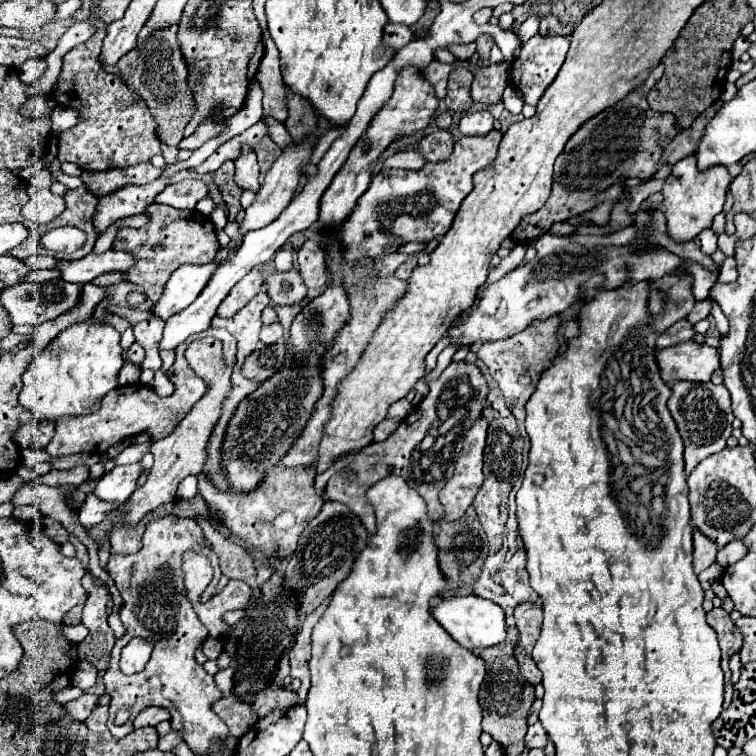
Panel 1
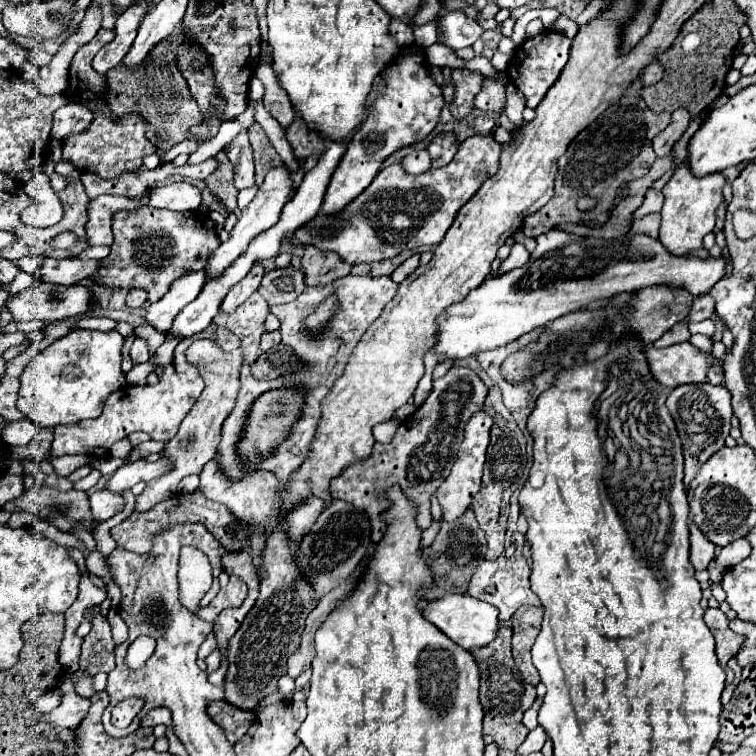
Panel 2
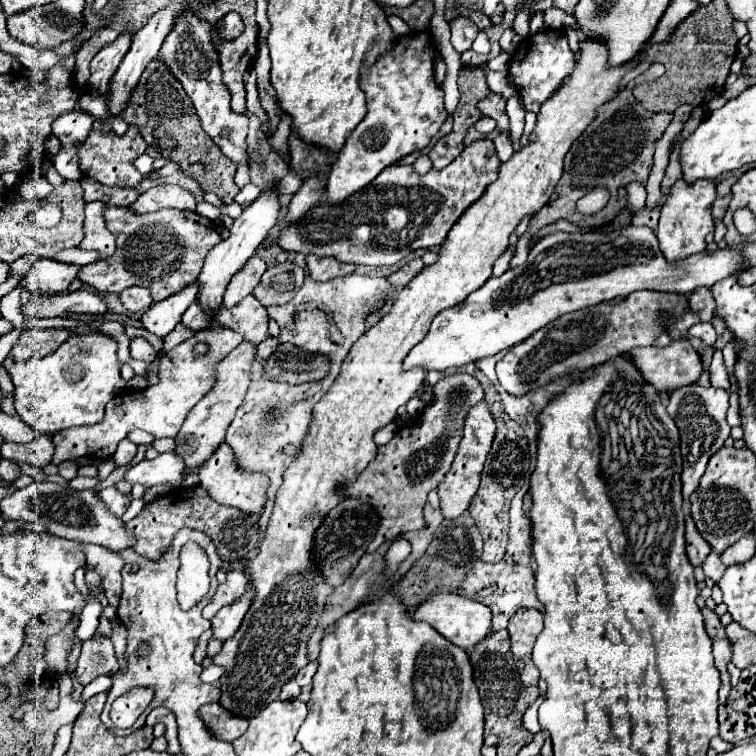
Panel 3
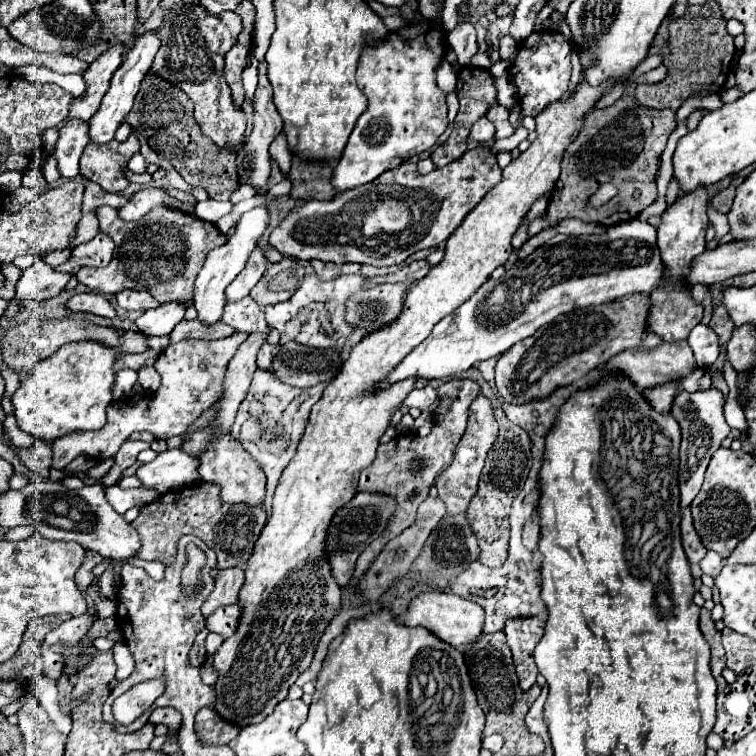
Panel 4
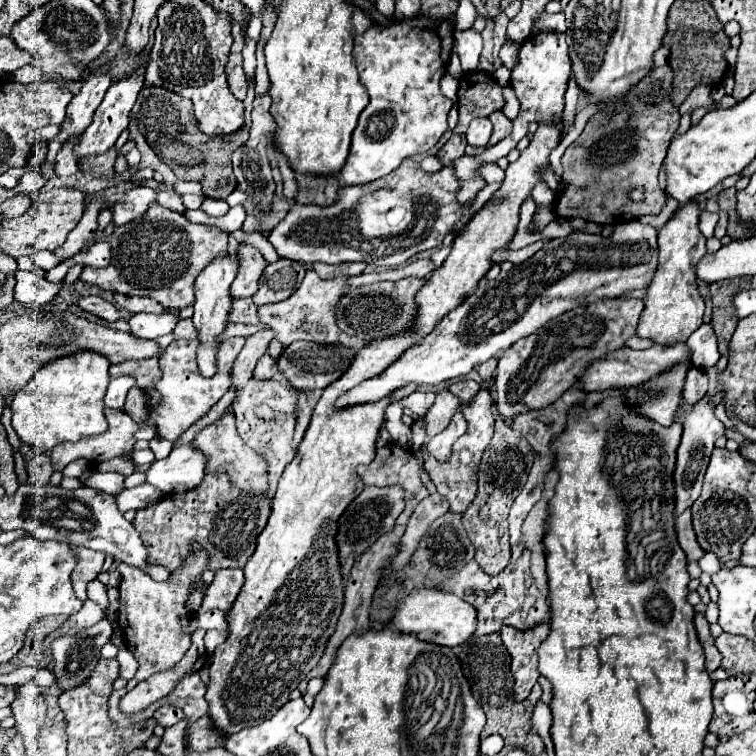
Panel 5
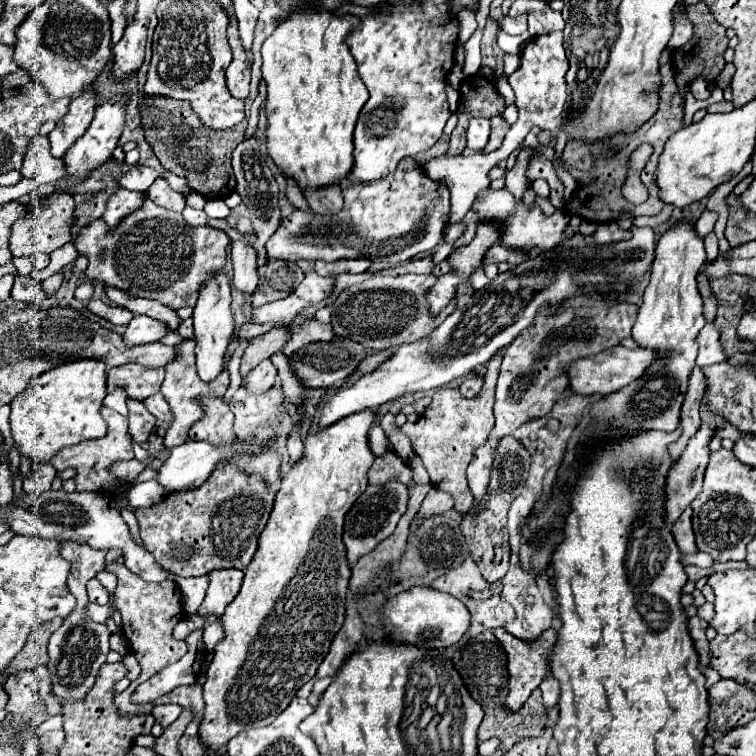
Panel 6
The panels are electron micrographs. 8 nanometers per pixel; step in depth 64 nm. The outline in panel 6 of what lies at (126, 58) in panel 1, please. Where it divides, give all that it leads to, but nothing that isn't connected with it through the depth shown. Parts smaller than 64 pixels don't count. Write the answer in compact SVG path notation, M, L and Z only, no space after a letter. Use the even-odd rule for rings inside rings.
M144 94L138 110L144 136L166 170L186 178L194 192L208 198L226 198L234 192L236 182L232 180L230 158L234 148L244 142L244 130L248 126L246 120L232 130L208 130L186 100L150 98L148 94Z

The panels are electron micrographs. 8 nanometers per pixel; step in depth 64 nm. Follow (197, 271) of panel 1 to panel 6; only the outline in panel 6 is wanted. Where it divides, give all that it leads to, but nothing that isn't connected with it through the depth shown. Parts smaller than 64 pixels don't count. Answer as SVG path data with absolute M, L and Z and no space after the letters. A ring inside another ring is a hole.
M134 316L124 332L124 342L126 346L148 344L160 340L166 334L168 334L166 322L158 322L156 318L146 318L146 316Z

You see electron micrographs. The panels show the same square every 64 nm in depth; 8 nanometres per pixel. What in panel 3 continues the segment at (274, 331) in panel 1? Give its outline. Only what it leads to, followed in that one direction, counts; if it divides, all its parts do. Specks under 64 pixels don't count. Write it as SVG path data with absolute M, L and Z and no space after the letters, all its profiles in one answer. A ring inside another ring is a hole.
M268 336L266 340L262 340L258 346L258 358L268 358L276 350L276 346L278 346L278 338L274 336Z

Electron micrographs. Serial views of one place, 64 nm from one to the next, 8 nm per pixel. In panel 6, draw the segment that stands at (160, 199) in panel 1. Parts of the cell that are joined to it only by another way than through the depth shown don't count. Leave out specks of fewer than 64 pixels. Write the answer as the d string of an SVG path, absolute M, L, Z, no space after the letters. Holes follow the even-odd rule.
M120 188L110 196L102 218L108 224L108 228L114 230L122 222L122 218L126 218L126 214L138 210L138 206L142 206L144 200L146 200L146 192L130 192L126 188Z

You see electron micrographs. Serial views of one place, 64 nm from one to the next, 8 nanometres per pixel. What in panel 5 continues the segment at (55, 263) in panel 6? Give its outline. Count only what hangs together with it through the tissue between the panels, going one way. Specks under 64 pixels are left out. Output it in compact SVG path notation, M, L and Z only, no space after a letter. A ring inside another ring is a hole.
M92 198L92 202L86 204L82 220L80 220L78 226L70 232L70 236L66 238L66 242L62 244L62 248L56 250L56 254L58 254L62 260L70 258L70 256L76 254L78 250L82 250L88 242L92 242L94 232L96 232L96 226L98 226L96 216L98 216L98 212L100 212L100 208L102 208L102 202L104 202L102 198Z

